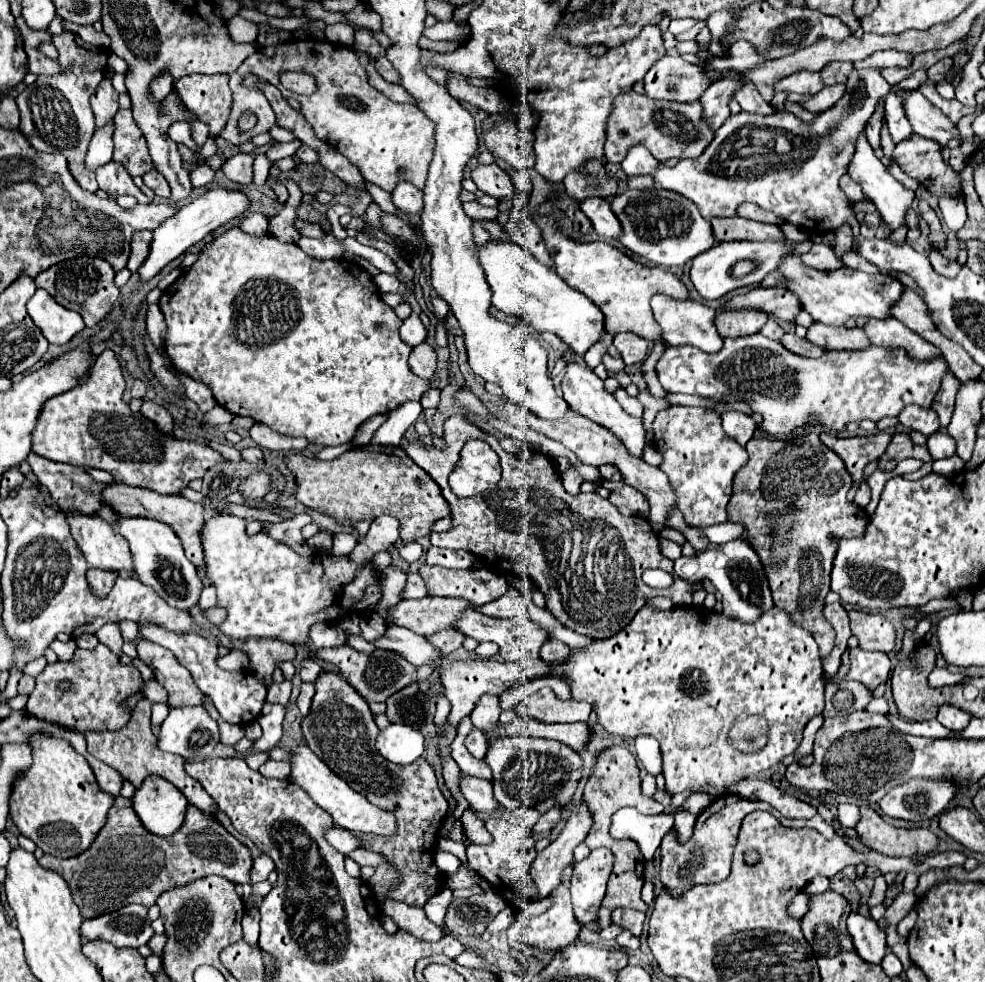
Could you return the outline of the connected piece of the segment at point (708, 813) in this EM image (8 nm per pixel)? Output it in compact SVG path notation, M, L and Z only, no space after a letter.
M728 794L722 798L716 798L698 818L696 818L696 826L694 826L694 836L686 842L686 844L678 844L676 842L676 834L674 830L670 830L666 834L666 838L660 844L660 882L662 886L670 892L670 894L684 894L684 890L690 890L696 884L716 884L724 878L728 878L730 874L730 860L732 860L732 852L736 846L736 838L738 838L738 830L740 824L744 820L746 814L754 812L754 810L768 810L772 812L782 826L794 826L794 828L814 828L818 830L824 838L832 838L834 828L830 824L826 824L818 814L810 820L788 820L784 818L780 812L776 812L776 808L768 806L768 802L760 802L760 800L744 800L736 794Z

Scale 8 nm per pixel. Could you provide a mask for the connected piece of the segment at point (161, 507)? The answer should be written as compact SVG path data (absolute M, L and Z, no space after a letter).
M126 484L104 486L102 496L104 496L104 502L110 504L112 508L116 508L122 516L154 518L154 520L160 520L160 522L168 524L178 534L178 538L182 540L182 546L184 546L184 552L186 552L188 560L194 566L204 568L204 550L202 550L202 542L200 542L200 530L204 528L204 522L206 522L208 502L190 502L190 500L186 500L180 494L176 494L176 496L162 496L162 494L156 494L152 490L134 488L134 486L126 486Z

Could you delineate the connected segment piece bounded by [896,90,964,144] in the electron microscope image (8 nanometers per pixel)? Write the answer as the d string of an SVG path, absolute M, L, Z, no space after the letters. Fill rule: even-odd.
M918 90L896 92L896 94L906 96L906 102L904 102L906 116L916 134L938 140L940 144L942 142L946 144L948 140L958 140L960 144L964 144L964 138L956 128L956 124L950 122L950 118L944 116L934 104L930 104Z

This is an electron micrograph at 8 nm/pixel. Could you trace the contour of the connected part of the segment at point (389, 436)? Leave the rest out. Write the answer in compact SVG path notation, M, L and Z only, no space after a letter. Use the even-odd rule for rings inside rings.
M404 402L404 404L400 404L396 410L392 410L388 414L386 424L382 424L380 430L374 434L372 444L398 446L404 432L420 418L420 414L422 414L420 402Z

